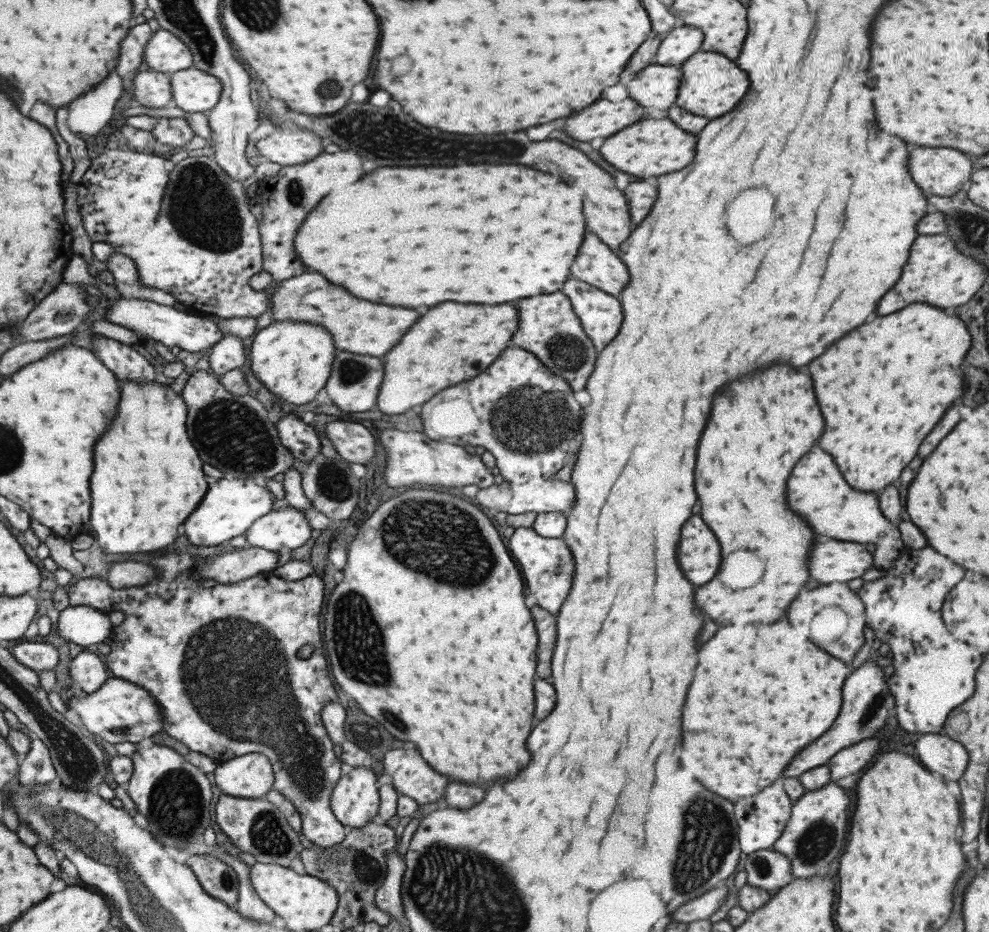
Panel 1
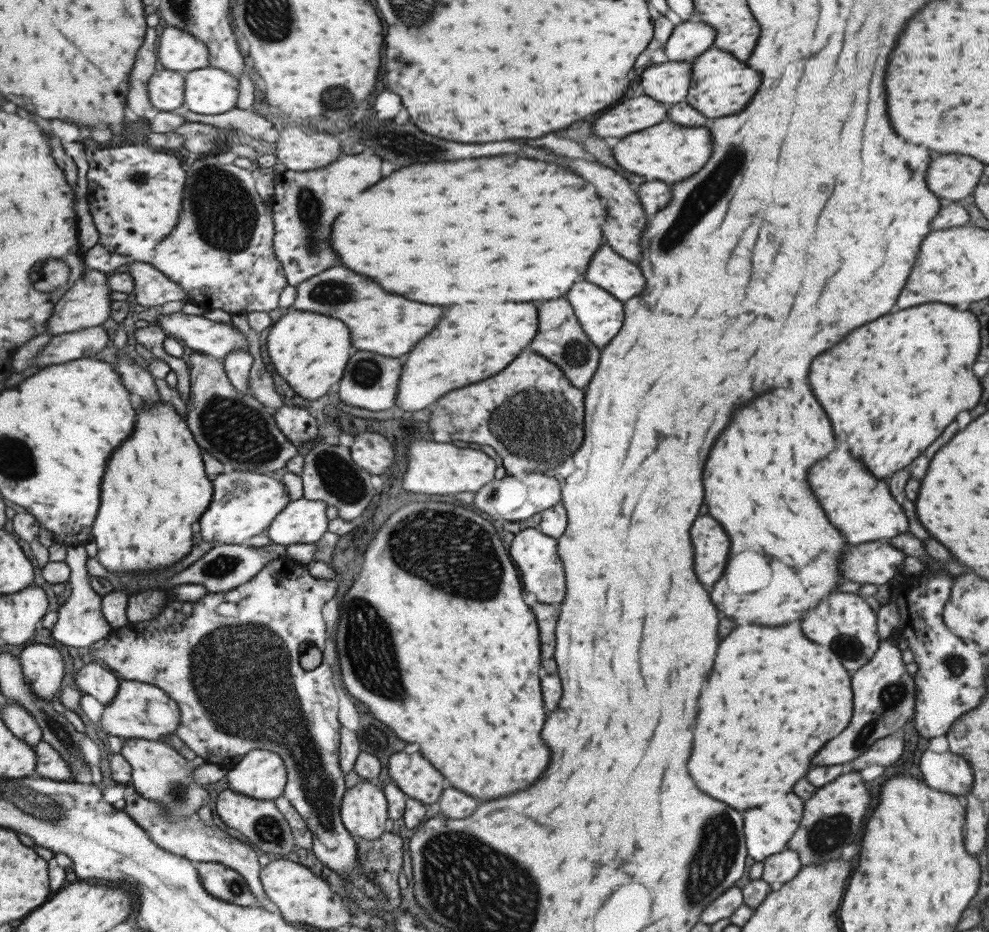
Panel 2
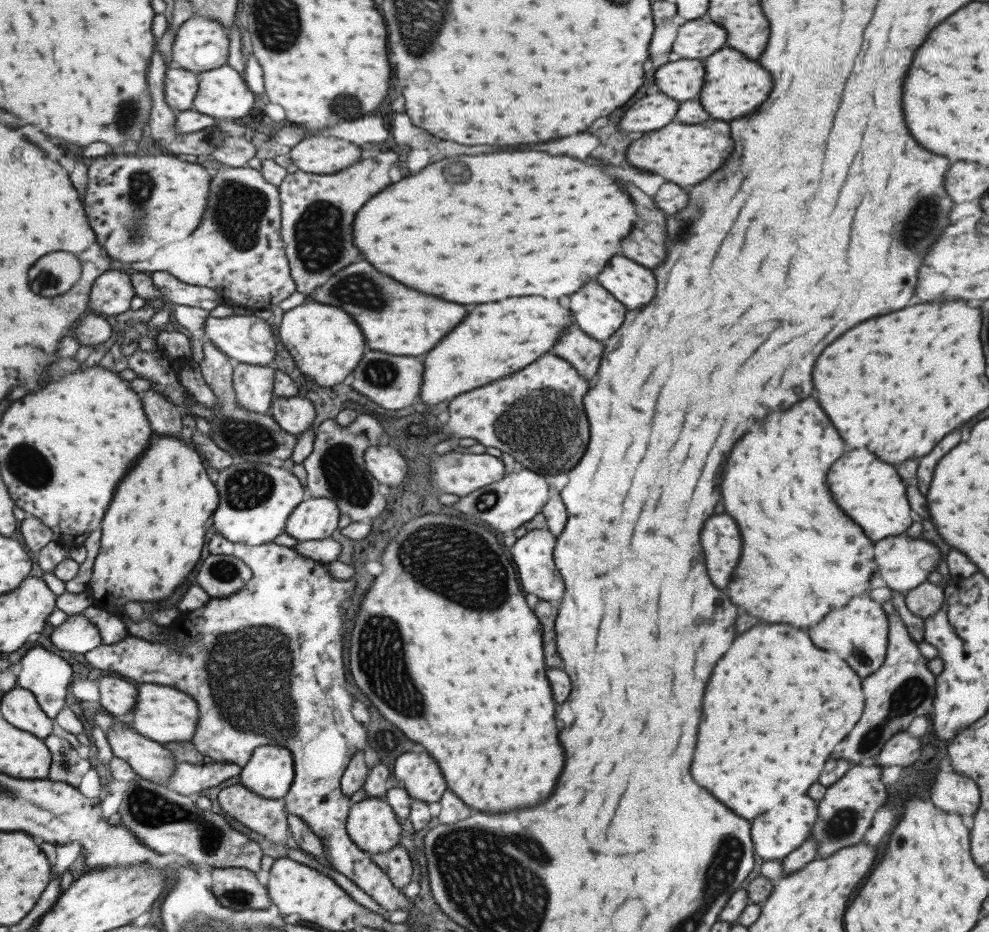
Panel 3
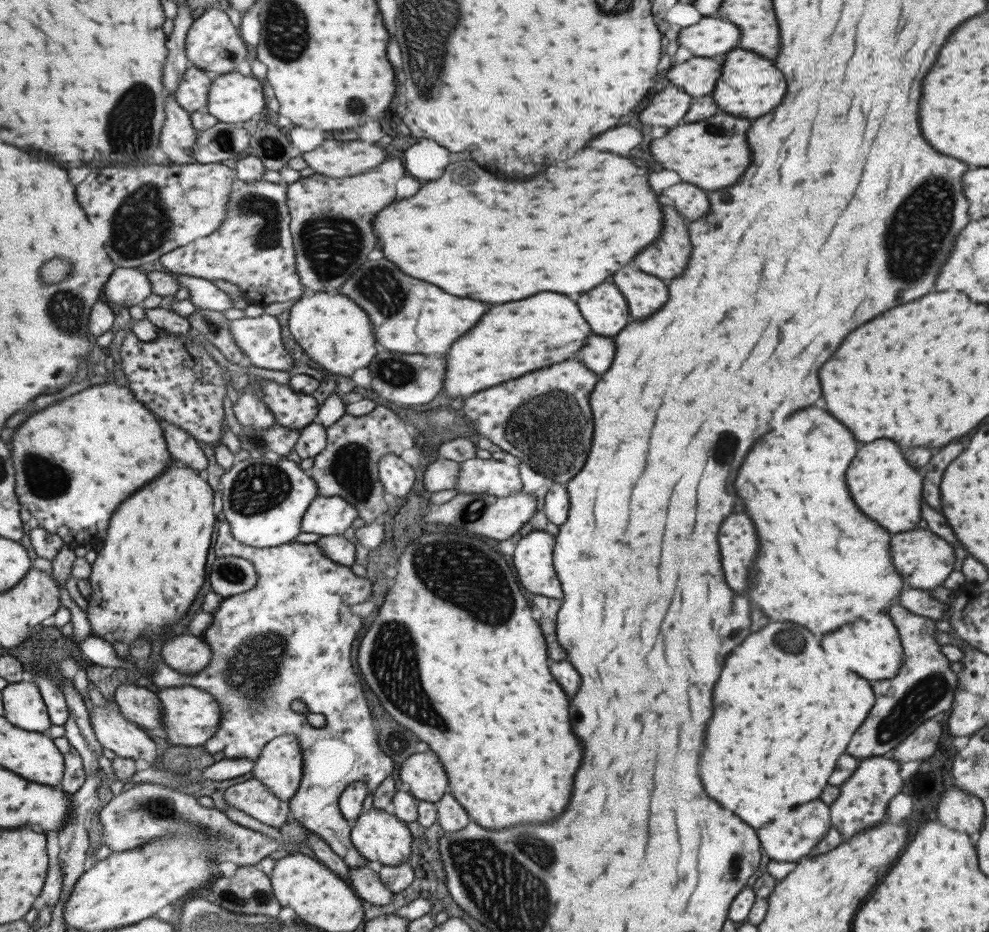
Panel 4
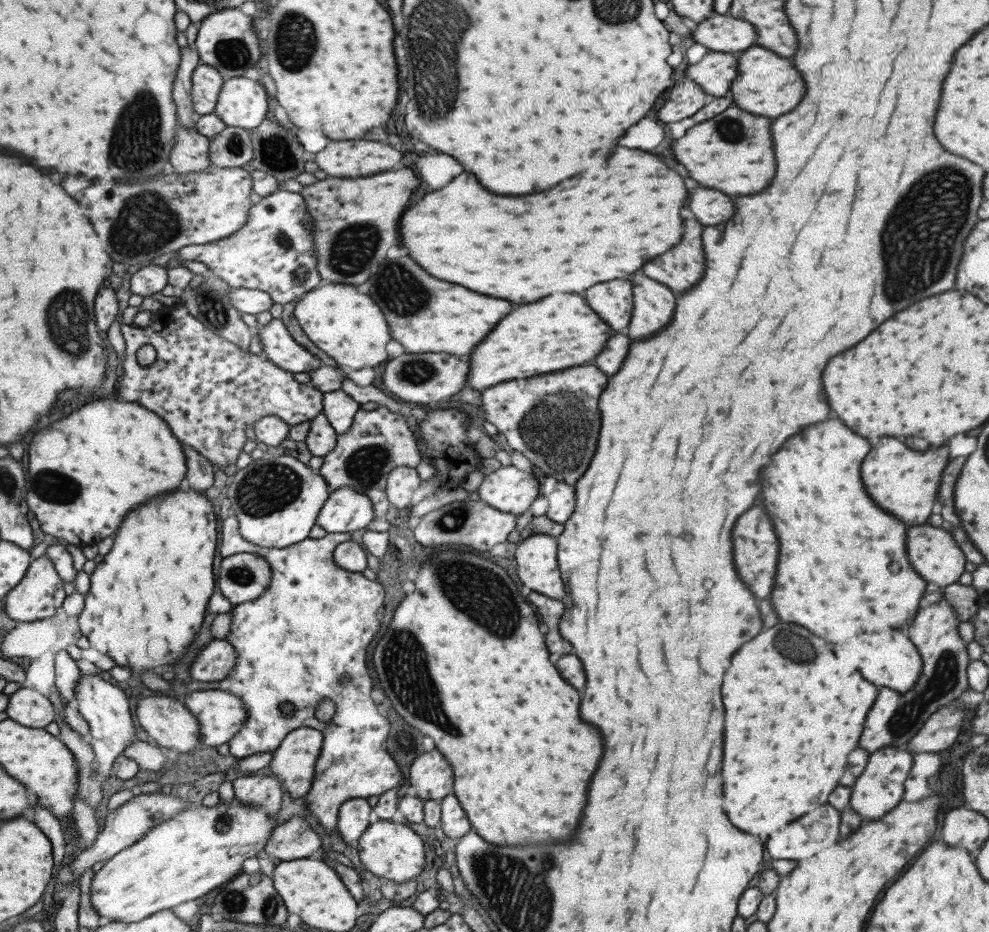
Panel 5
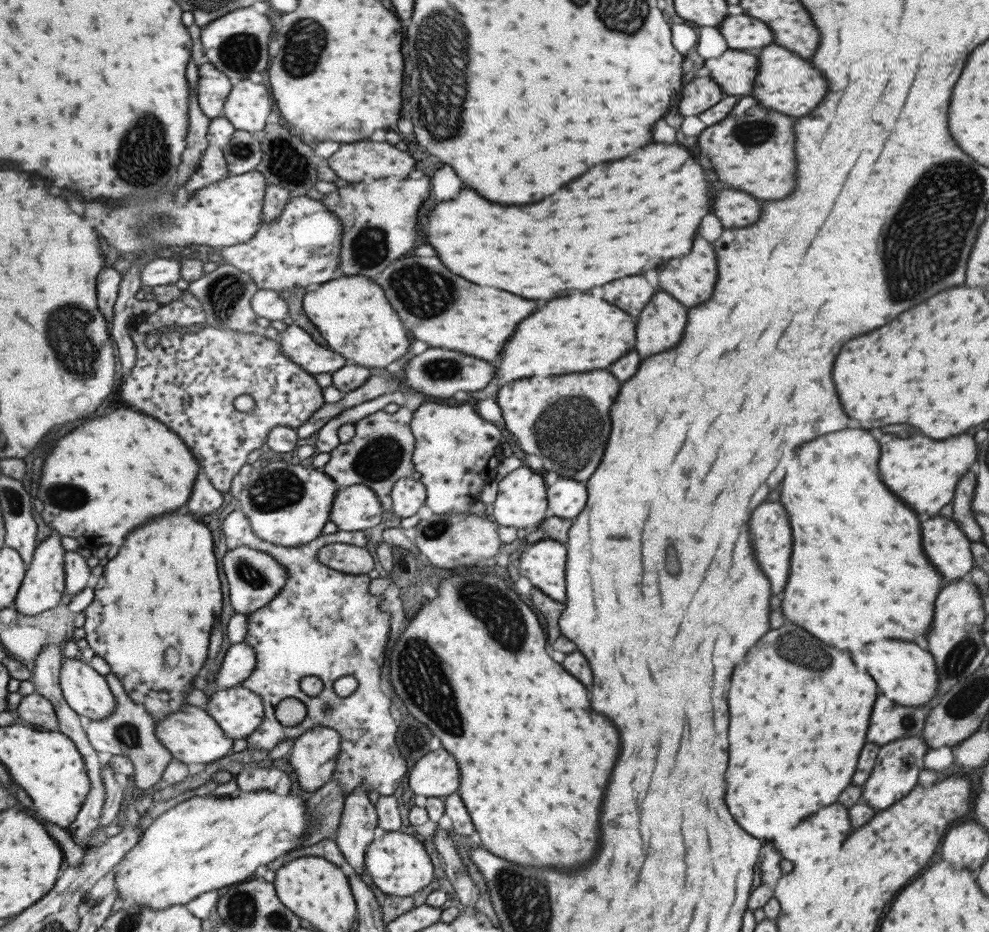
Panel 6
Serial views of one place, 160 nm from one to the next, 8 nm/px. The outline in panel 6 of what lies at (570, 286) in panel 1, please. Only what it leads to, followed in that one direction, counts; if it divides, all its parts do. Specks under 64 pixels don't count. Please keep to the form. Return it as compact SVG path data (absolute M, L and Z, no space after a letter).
M625 276L621 280L615 280L613 284L603 286L603 300L617 306L629 316L637 316L649 296L653 296L655 288L649 286L647 280L641 276Z

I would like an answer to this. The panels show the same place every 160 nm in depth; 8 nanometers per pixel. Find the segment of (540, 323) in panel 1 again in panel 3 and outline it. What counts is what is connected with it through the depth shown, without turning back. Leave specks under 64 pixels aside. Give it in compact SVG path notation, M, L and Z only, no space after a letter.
M575 323L561 334L561 338L553 344L551 352L561 356L579 374L587 380L599 370L599 361L603 354L603 343L587 336Z

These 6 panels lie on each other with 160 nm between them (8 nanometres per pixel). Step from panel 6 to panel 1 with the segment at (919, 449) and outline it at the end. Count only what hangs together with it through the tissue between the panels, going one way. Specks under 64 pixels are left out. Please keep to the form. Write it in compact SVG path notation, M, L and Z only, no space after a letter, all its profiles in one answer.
M819 448L807 452L797 460L797 466L793 466L787 478L785 498L789 510L805 518L805 522L815 534L846 543L873 544L877 555L877 568L883 571L889 568L892 560L903 549L896 525L891 524L877 506L877 496L853 492L841 478L831 456L827 456Z

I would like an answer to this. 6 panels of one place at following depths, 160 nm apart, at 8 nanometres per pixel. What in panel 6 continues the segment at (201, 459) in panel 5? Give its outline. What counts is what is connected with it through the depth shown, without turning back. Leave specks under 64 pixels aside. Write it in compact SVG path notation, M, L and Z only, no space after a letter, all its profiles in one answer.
M199 467L195 482L191 486L191 496L187 500L187 510L193 512L193 516L208 516L215 512L222 502L221 493L213 488L203 469Z

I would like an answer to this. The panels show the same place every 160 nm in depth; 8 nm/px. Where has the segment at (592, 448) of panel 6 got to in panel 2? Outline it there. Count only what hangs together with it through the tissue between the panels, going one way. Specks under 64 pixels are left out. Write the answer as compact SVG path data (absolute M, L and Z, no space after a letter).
M529 350L515 356L495 376L447 392L430 407L430 411L427 424L434 442L459 440L489 446L501 457L504 476L553 473L553 468L563 464L567 456L572 456L583 440L584 390L573 387L555 364Z

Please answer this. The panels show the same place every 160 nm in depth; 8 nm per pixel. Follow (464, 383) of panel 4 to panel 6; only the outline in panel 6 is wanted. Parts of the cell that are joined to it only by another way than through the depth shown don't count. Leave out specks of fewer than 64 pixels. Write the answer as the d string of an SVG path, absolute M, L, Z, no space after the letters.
M589 294L553 298L517 324L513 338L509 336L505 348L501 348L499 360L493 364L493 377L507 383L507 380L527 376L551 376L607 368L613 360L633 348L633 334L635 320L603 300Z

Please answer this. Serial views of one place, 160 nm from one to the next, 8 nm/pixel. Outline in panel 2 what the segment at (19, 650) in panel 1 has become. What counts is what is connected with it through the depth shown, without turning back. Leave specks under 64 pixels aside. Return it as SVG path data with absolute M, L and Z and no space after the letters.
M45 644L25 647L19 654L32 693L45 700L53 700L61 690L65 676L65 662L61 652Z

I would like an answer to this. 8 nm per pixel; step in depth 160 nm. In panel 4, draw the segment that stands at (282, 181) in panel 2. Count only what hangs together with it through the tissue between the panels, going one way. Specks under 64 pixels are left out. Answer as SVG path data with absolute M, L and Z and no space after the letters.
M387 158L365 174L337 178L313 173L286 185L286 207L290 218L288 229L292 236L295 270L305 293L335 292L363 264L363 258L367 258L367 254L377 246L371 232L371 220L383 206L393 200L395 182L403 174L405 170L401 162L397 158Z

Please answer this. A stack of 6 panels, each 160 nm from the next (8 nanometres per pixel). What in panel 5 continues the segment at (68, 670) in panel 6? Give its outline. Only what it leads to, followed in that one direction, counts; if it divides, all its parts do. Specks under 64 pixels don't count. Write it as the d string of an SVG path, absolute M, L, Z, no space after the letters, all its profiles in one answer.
M98 672L91 676L82 675L76 691L77 702L75 705L89 723L89 740L98 758L99 776L102 780L109 780L113 776L111 770L114 770L117 758L123 755L124 750L137 740L135 737L137 736L137 730L135 730L135 724L133 724L129 698L121 688L103 680Z

